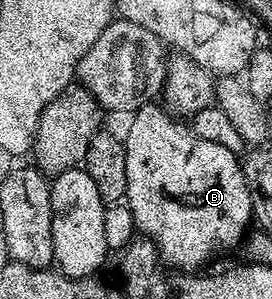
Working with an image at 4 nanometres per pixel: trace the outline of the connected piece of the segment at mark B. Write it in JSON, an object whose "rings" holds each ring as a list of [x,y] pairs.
{"rings":[[[146,102],[132,113],[131,119],[133,121],[129,124],[129,129],[123,135],[123,143],[125,146],[125,157],[127,158],[127,190],[125,191],[124,203],[128,204],[131,214],[135,218],[135,226],[138,233],[142,237],[153,241],[159,253],[159,260],[162,265],[170,264],[173,268],[182,268],[180,271],[185,274],[193,274],[201,268],[221,247],[233,248],[244,241],[247,233],[251,228],[251,221],[253,220],[253,203],[251,202],[251,194],[249,187],[245,181],[245,170],[242,161],[237,160],[237,156],[225,144],[220,144],[217,140],[204,140],[201,136],[196,136],[189,128],[184,128],[160,103]]]}

